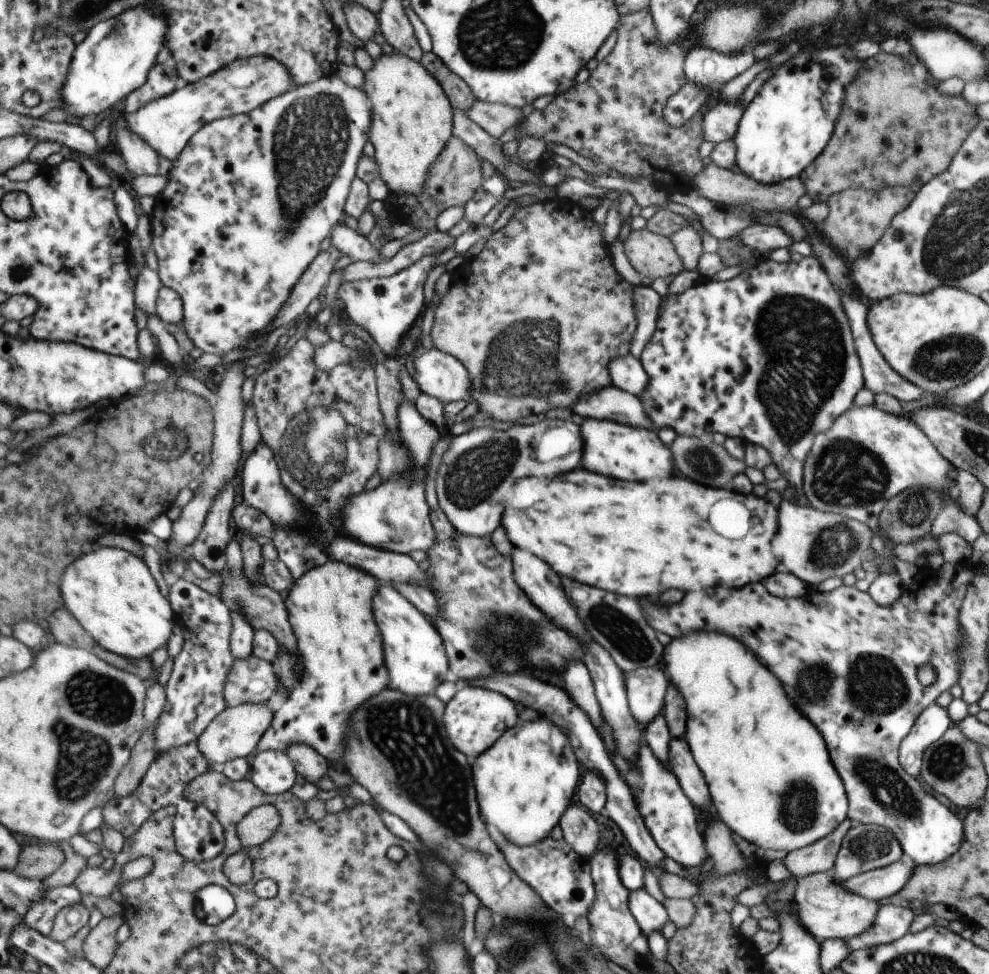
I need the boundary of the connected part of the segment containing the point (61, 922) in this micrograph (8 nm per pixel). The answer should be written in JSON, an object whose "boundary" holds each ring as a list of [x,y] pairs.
{"boundary":[[[72,904],[63,908],[56,916],[53,930],[50,937],[55,942],[65,942],[69,938],[75,936],[83,926],[89,924],[89,912],[91,908],[87,908],[85,904]]]}

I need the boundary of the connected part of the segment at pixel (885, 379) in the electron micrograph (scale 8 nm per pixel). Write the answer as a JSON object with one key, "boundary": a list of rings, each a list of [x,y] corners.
{"boundary":[[[838,292],[838,294],[839,300],[841,300],[841,308],[843,308],[843,312],[845,312],[847,320],[849,320],[849,328],[851,328],[851,336],[853,344],[855,344],[857,360],[861,362],[863,386],[873,395],[885,393],[892,396],[895,400],[899,400],[899,402],[913,402],[913,400],[917,400],[923,391],[918,386],[907,382],[905,378],[901,378],[897,372],[893,372],[886,363],[886,360],[881,356],[881,353],[875,348],[866,325],[866,314],[868,310],[865,304],[861,304],[857,296],[851,298],[851,296],[843,294],[843,292]]]}

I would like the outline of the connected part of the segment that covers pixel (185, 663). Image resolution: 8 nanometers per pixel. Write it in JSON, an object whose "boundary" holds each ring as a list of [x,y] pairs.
{"boundary":[[[178,579],[169,588],[169,594],[184,643],[174,659],[170,678],[165,685],[167,706],[155,730],[158,756],[169,752],[171,748],[197,742],[209,728],[209,724],[227,708],[223,689],[235,661],[231,654],[233,620],[230,607],[218,596],[211,595],[183,579]]]}

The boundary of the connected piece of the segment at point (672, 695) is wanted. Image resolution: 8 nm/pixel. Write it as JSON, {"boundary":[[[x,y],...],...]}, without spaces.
{"boundary":[[[666,683],[661,712],[667,725],[669,736],[673,739],[685,740],[686,708],[681,694],[673,684]]]}

